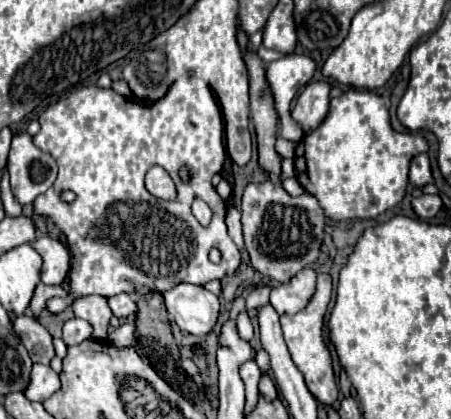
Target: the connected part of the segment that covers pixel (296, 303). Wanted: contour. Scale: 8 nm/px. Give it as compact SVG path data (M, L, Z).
M302 269L288 283L278 283L272 289L270 303L280 315L298 313L308 305L314 287L316 287L316 271Z

